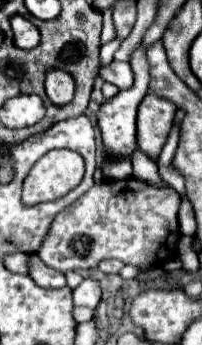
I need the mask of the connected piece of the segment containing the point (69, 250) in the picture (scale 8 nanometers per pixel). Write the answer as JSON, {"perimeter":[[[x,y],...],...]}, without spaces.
{"perimeter":[[[137,178],[95,184],[69,208],[59,212],[39,248],[39,258],[59,270],[89,270],[99,258],[117,258],[137,268],[161,266],[177,256],[181,228],[177,222],[179,194],[173,188],[155,188]]]}

